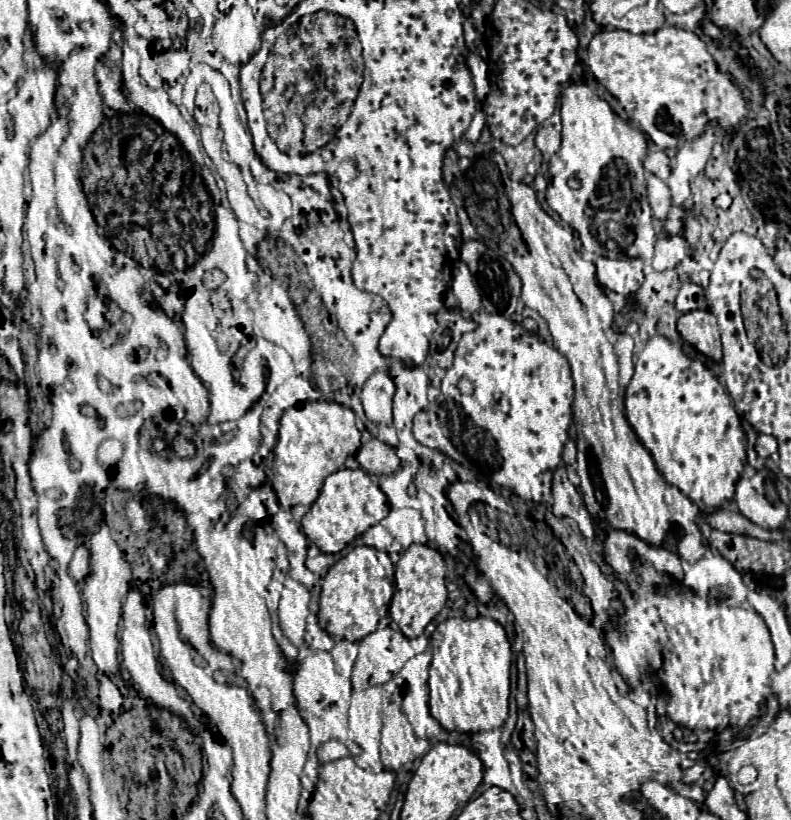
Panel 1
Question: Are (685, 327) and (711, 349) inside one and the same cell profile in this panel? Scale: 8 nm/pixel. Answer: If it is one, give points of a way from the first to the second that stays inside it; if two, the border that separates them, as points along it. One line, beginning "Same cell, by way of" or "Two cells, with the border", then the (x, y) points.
Same cell, by way of (696, 335), (704, 346)

